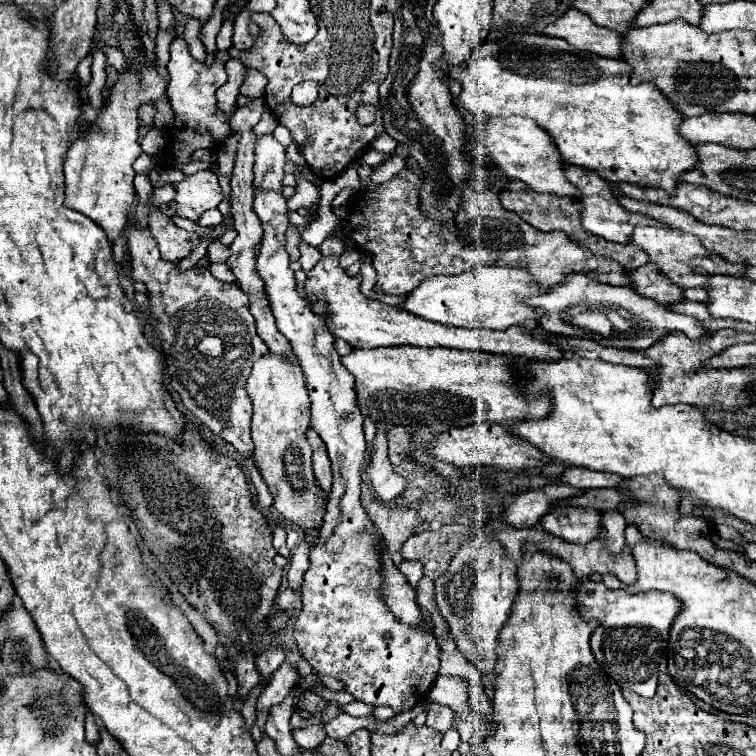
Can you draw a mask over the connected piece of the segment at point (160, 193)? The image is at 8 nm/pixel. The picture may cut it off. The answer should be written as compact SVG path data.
M168 184L168 186L162 186L162 188L154 188L154 194L152 194L152 202L156 206L162 206L166 202L170 202L174 198L174 186Z

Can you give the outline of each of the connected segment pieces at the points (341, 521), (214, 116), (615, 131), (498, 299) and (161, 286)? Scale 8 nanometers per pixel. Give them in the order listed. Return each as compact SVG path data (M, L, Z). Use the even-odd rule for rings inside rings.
M256 190L254 212L264 224L264 242L256 270L270 294L276 326L300 358L312 400L312 426L326 444L334 478L324 528L310 554L310 568L304 574L304 608L294 622L294 638L314 672L342 680L346 692L356 700L376 706L386 704L394 710L410 710L426 698L438 676L440 648L430 630L400 624L380 596L382 536L360 504L362 470L366 466L364 418L356 406L352 372L344 370L334 348L332 332L326 328L324 318L314 314L308 302L296 292L294 272L288 266L290 258L284 248L284 232L288 228L286 198L276 190ZM384 634L390 634L390 638L384 638Z
M182 38L172 40L170 54L172 54L172 58L168 62L170 84L168 84L166 92L168 92L168 100L170 100L170 106L172 106L174 116L176 116L176 132L172 132L170 136L176 136L178 140L188 144L188 148L184 152L180 152L172 158L180 164L186 164L186 162L190 162L188 156L196 148L214 148L216 142L222 142L226 136L232 134L232 130L228 126L230 116L226 116L224 112L220 112L216 108L216 90L226 82L224 62L230 56L218 52L216 62L208 68L204 62L198 62L188 54L188 44Z
M514 32L514 34L506 34L498 40L486 40L486 42L480 42L474 50L468 60L464 63L464 66L456 66L456 68L450 68L448 72L448 80L450 82L460 82L462 90L458 94L458 102L460 102L468 112L477 120L481 122L481 119L485 117L508 117L512 114L518 114L518 116L528 116L532 120L538 122L538 126L542 130L546 130L562 160L566 164L574 164L574 166L580 166L580 168L586 168L586 170L592 170L596 174L600 174L600 178L604 178L606 182L628 182L628 184L636 184L636 186L648 186L648 188L662 188L670 194L674 194L674 186L678 184L678 176L680 172L684 170L690 170L696 166L696 154L694 154L694 146L684 140L680 134L678 134L678 126L682 122L682 116L674 110L672 102L668 102L658 90L656 86L648 84L648 82L642 82L642 84L636 84L632 86L630 84L630 74L632 74L632 68L628 64L624 64L624 60L620 58L602 58L602 56L596 56L596 54L590 54L590 52L584 52L584 50L576 50L574 46L570 46L566 40L562 38L550 38L550 36L542 36L542 34L522 34L522 32Z
M486 266L486 268L476 268L470 272L464 272L460 276L428 276L426 280L420 282L420 286L416 286L416 290L408 292L404 296L404 302L400 304L402 310L408 310L410 314L416 314L420 318L432 320L432 322L440 322L446 326L464 326L464 328L492 328L492 330L506 330L510 326L518 326L526 320L538 320L544 310L540 308L530 308L526 304L522 304L524 298L540 294L544 290L540 290L536 284L530 282L530 276L526 270L518 270L518 268L500 268L500 266Z
M128 216L126 224L128 248L132 254L132 278L142 280L150 294L150 312L152 320L156 320L156 336L160 340L160 348L164 350L170 388L182 400L182 404L216 436L230 442L240 454L252 454L252 438L250 438L250 420L252 420L252 402L246 392L246 380L252 370L256 358L268 354L268 346L256 334L256 320L248 310L248 296L236 286L222 280L216 280L210 270L196 274L196 270L176 272L176 262L164 262L160 258L156 240L148 228L140 228L132 216Z

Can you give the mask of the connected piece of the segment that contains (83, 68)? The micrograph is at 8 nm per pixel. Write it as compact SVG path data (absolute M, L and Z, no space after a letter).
M86 56L86 58L78 64L78 68L76 68L76 76L78 76L80 88L86 86L88 80L90 80L90 66L92 66L92 56Z

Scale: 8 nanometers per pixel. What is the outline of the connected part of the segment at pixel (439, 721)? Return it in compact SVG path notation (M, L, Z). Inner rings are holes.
M430 704L428 714L426 714L426 726L438 732L446 732L448 728L452 728L452 720L454 720L454 712L448 706Z

